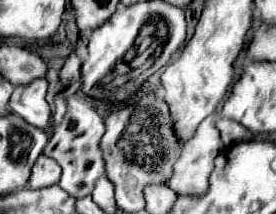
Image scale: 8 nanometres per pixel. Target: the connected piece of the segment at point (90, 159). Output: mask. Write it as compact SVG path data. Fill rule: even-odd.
M81 92L73 94L67 100L67 104L69 104L69 110L63 116L61 124L55 128L55 134L49 140L49 144L45 146L43 154L51 156L53 160L57 160L61 164L63 174L61 174L59 186L65 192L69 192L71 196L83 198L93 192L97 178L105 174L105 160L101 156L101 136L105 134L105 124L103 124L101 114L93 106L93 100L87 98L85 94L81 94Z

